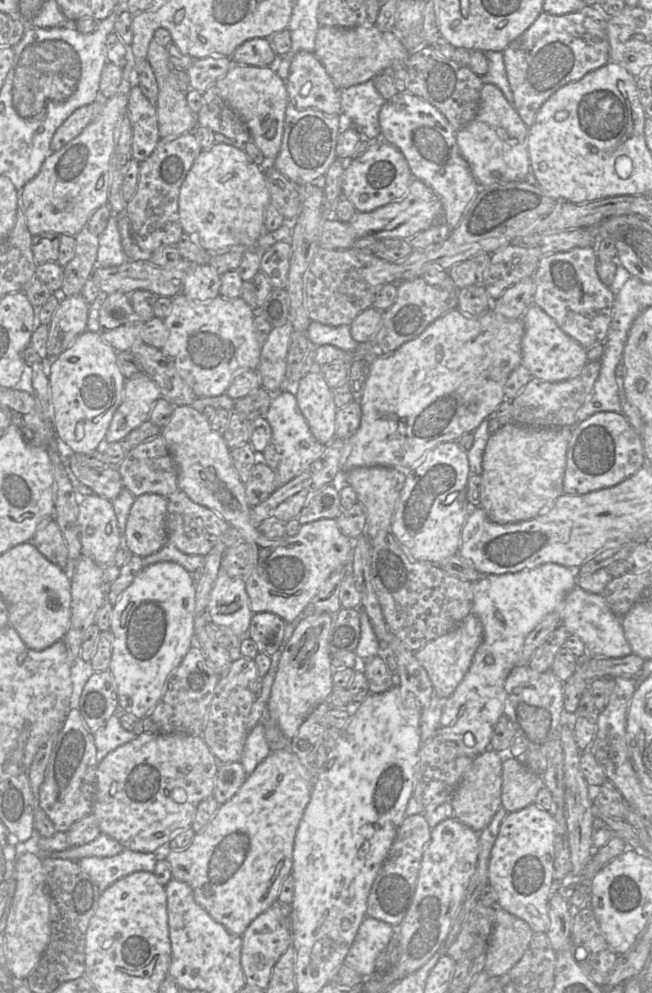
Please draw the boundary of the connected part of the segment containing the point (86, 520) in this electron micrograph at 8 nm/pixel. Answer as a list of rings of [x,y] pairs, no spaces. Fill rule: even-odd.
[[[95,493],[80,497],[78,524],[82,555],[106,566],[121,547],[112,501]]]

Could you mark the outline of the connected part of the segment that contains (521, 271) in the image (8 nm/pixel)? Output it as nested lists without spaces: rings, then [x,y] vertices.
[[[508,244],[492,253],[483,282],[491,301],[522,279],[533,277],[542,257],[539,246]]]

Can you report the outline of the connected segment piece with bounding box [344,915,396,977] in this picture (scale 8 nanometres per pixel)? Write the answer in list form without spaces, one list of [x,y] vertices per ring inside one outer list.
[[[367,915],[357,931],[344,964],[363,977],[373,976],[376,973],[376,958],[386,949],[395,932],[396,929],[389,923]]]

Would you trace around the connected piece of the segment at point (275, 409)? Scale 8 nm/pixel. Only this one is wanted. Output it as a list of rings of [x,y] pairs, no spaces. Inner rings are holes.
[[[283,389],[273,394],[272,402],[265,415],[272,429],[272,440],[281,454],[280,463],[275,470],[278,475],[278,487],[285,485],[302,474],[317,460],[326,445],[321,444],[311,433],[308,423],[302,414],[293,389]]]

